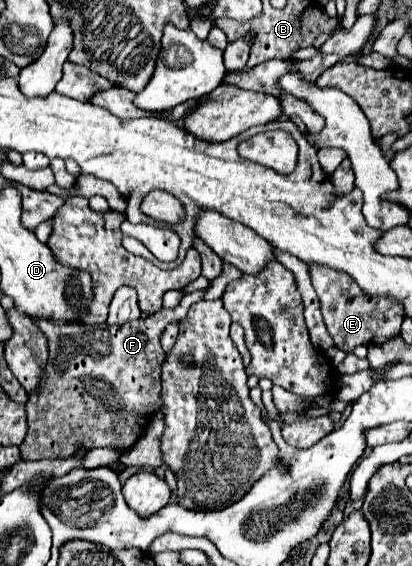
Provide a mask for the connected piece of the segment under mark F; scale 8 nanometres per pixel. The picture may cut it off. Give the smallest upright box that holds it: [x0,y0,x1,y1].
[19,289,207,461]

